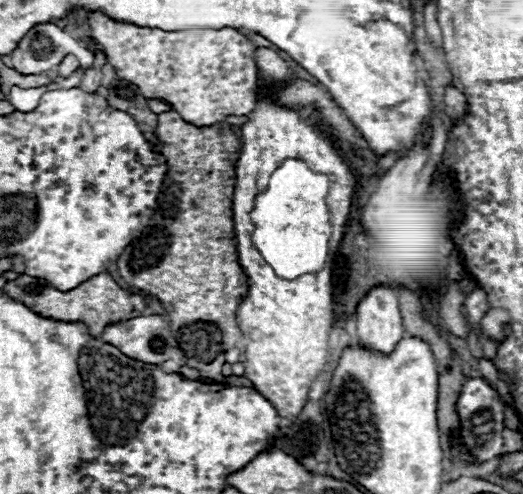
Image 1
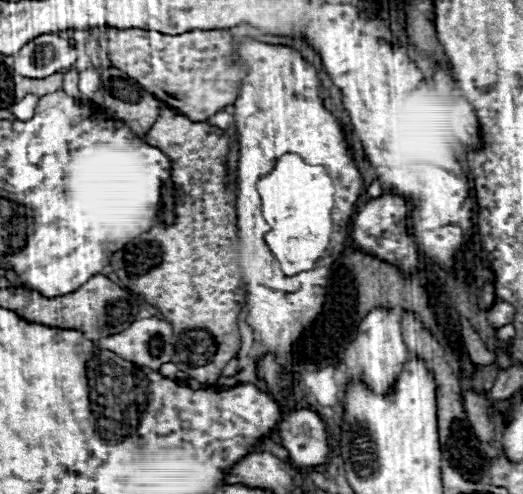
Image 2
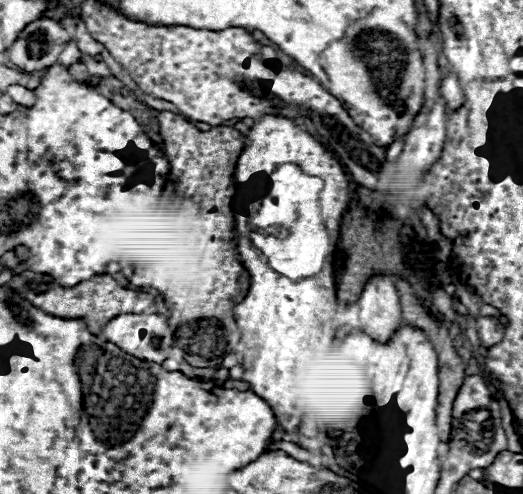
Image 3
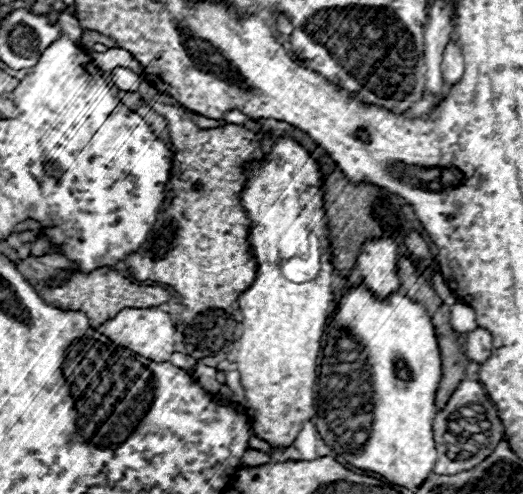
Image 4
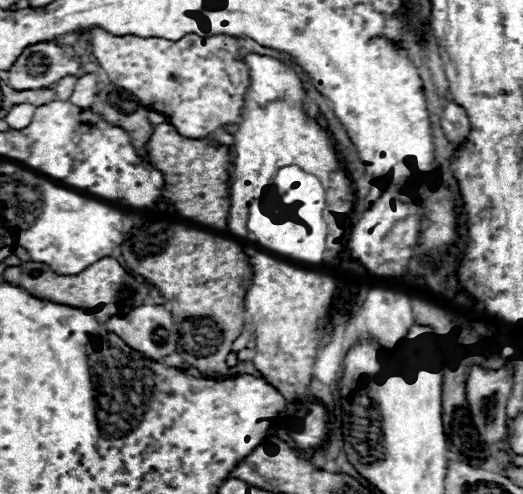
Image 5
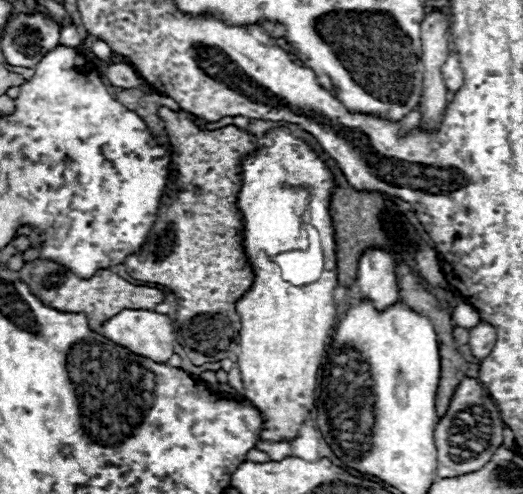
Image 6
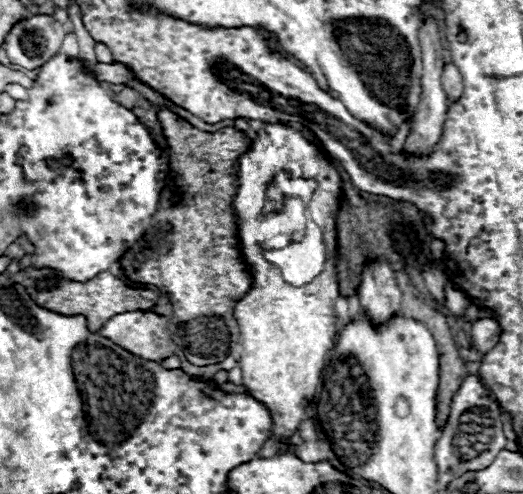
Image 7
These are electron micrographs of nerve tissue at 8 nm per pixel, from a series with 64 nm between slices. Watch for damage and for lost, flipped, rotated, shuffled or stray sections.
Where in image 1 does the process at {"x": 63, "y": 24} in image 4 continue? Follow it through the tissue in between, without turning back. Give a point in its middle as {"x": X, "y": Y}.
{"x": 70, "y": 64}

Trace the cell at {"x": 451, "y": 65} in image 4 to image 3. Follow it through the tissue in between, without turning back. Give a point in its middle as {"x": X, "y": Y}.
{"x": 452, "y": 90}

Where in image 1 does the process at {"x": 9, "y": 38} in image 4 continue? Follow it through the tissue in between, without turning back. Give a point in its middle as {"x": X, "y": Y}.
{"x": 47, "y": 46}

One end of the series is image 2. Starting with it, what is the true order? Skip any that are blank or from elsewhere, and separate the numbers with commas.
2, 5, 1, 3, 7, 6, 4

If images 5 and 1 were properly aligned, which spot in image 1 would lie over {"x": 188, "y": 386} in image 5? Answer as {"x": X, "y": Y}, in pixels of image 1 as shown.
{"x": 186, "y": 392}

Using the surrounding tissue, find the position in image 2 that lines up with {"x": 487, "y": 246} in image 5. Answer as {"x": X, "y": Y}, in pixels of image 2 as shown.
{"x": 494, "y": 227}

